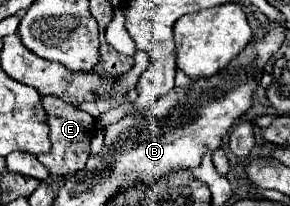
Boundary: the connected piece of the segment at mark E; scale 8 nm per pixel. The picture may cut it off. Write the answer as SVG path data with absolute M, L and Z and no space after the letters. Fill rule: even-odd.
M46 95L42 97L42 105L44 111L48 115L48 125L50 125L50 141L52 141L52 149L48 153L40 153L38 161L52 173L52 175L74 175L78 169L82 169L82 165L86 163L88 155L90 155L90 141L92 135L96 131L96 123L94 117L90 117L88 113L84 113L80 107L76 105L68 105L62 99L54 97L54 95Z

